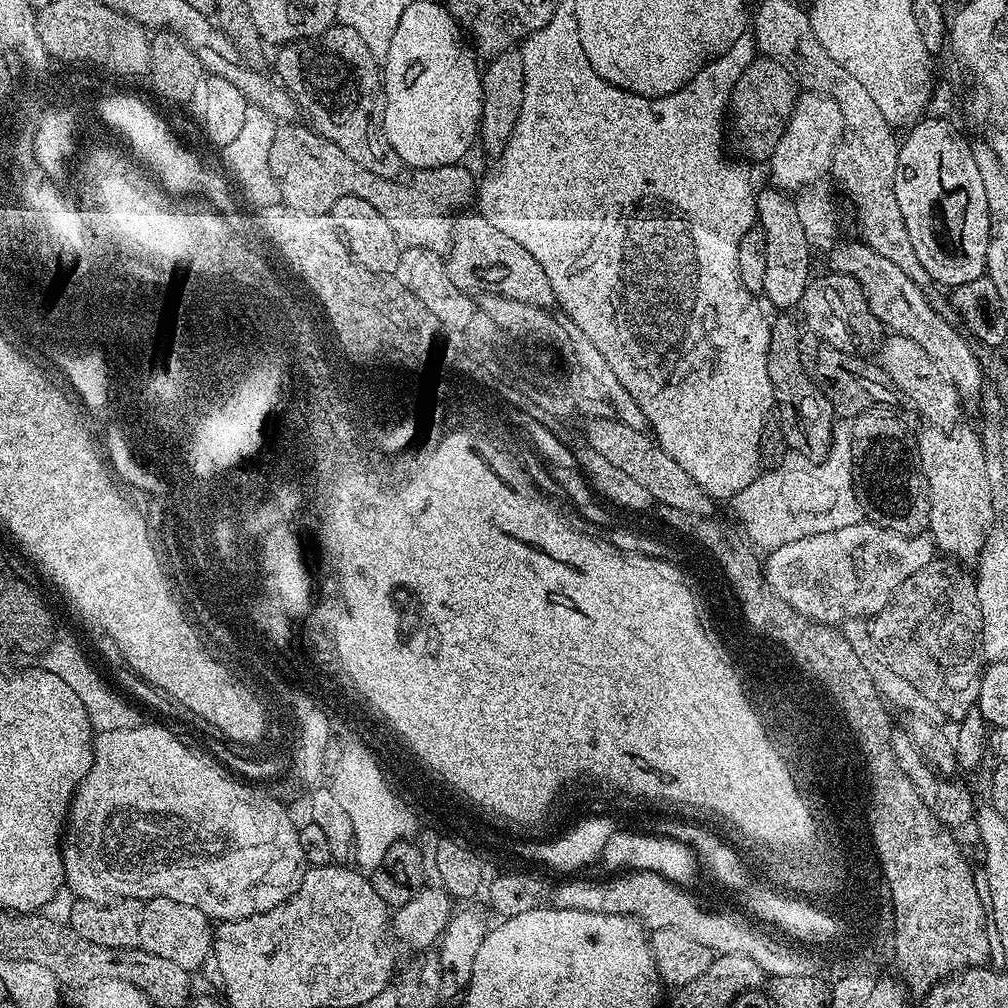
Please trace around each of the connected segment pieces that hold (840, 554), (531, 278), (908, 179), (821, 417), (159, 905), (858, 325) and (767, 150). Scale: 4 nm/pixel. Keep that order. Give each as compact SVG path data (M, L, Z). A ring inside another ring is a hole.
M871 522L842 526L826 534L814 534L781 548L773 548L763 561L764 578L773 595L788 598L788 603L801 616L818 624L843 625L845 620L872 618L892 604L892 595L910 574L918 574L927 564L933 563L938 549L931 535L899 536Z
M461 215L452 230L452 246L444 260L450 282L454 282L458 290L469 294L480 292L551 309L556 304L556 295L536 259L522 250L514 238L502 234L502 230L497 230L491 222L486 222L484 216L468 215Z
M920 118L915 121L907 129L908 137L899 141L898 147L898 166L894 174L894 195L898 198L898 207L902 210L902 218L906 222L906 230L910 233L910 242L914 246L914 254L918 254L918 262L922 262L922 266L926 270L926 274L933 281L937 280L940 284L952 284L951 286L959 286L961 284L969 284L974 282L978 277L985 275L988 267L988 207L986 206L986 190L982 187L982 174L978 174L978 162L974 162L974 154L972 153L972 144L967 140L948 118L932 118L936 120L924 120Z
M780 314L777 320L771 321L770 350L768 351L768 373L772 383L772 399L775 411L780 411L780 428L784 431L784 440L791 451L802 454L811 460L823 460L832 448L834 433L832 433L832 420L834 421L834 404L828 395L816 384L813 373L804 367L800 361L800 342L802 339L801 325L791 320L791 315Z
M154 898L140 910L140 947L158 958L166 958L189 970L209 963L213 955L214 928L208 916L194 906L170 902L170 898Z
M829 271L827 275L816 274L809 279L798 305L798 312L804 315L803 323L806 328L808 323L807 331L827 347L853 354L865 354L864 352L872 348L868 340L881 335L880 319L870 310L866 294L854 278L833 271ZM856 336L860 340L856 340Z
M754 58L750 66L738 78L738 82L732 91L730 101L730 124L736 127L736 144L752 160L771 161L772 151L778 146L778 142L784 133L784 125L788 123L798 103L798 85L796 77L791 70L778 63L777 60L767 58Z

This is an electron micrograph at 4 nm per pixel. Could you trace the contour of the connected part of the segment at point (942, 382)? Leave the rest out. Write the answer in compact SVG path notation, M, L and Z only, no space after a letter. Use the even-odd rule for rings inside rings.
M888 334L883 337L883 340L884 345L880 348L878 368L886 377L887 383L897 393L900 391L928 419L925 421L931 427L945 430L955 429L959 425L956 423L960 420L962 401L958 390L947 380L936 363L932 361L930 354L926 354L926 350L922 350L922 346L918 346L918 342L910 342L910 338Z

